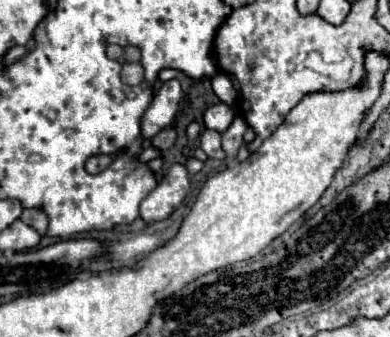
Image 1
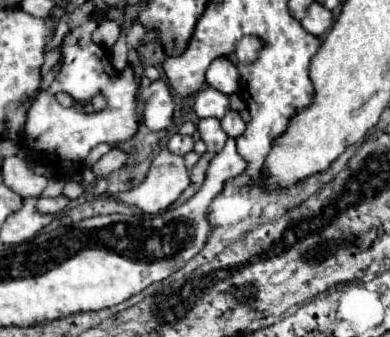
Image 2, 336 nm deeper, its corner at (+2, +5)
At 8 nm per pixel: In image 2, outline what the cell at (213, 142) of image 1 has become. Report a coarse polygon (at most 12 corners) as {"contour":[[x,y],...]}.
{"contour":[[200,119],[198,131],[210,153],[222,151],[228,135],[218,119]]}

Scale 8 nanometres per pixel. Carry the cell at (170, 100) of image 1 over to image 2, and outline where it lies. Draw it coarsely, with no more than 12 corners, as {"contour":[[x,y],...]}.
{"contour":[[164,79],[140,91],[142,121],[152,131],[172,123],[174,99]]}

